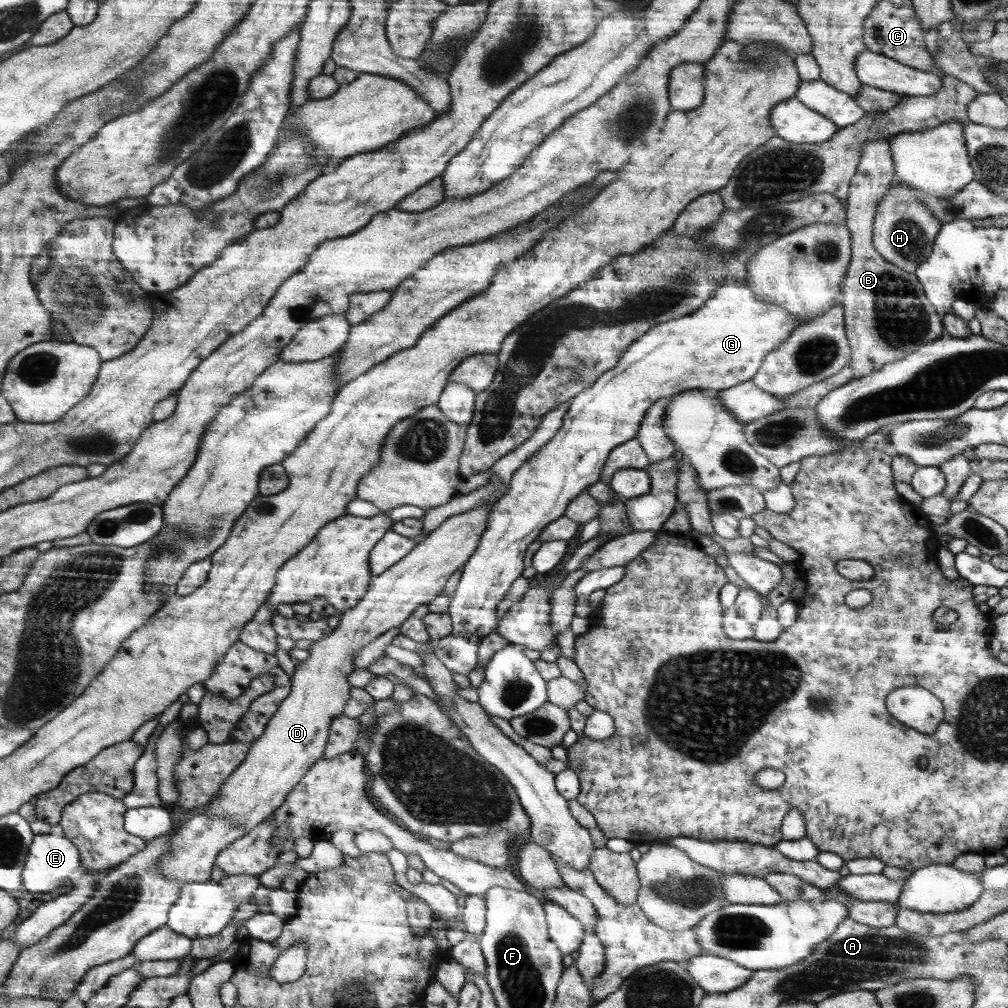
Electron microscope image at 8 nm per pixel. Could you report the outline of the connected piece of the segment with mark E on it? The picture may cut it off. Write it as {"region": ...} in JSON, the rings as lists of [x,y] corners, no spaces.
{"region":[[[52,833],[37,834],[35,842],[31,846],[31,854],[27,860],[26,872],[24,872],[24,886],[28,892],[50,892],[58,886],[62,886],[68,876],[80,868],[80,862],[84,866],[84,856],[79,855],[79,848],[72,836],[58,836]]]}

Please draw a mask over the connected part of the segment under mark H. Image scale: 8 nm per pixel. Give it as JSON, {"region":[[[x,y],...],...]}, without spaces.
{"region":[[[896,180],[892,188],[880,201],[874,222],[874,247],[884,260],[899,265],[906,272],[916,273],[920,266],[934,250],[935,238],[943,226],[924,202],[916,198],[915,192],[905,182]]]}

